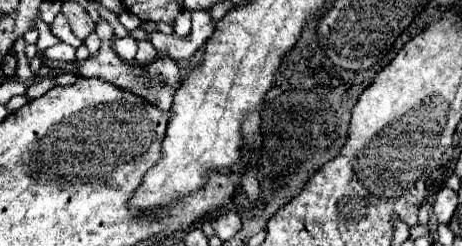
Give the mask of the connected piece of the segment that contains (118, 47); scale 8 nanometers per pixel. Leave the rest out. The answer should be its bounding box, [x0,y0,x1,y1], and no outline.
[114,37,138,63]

